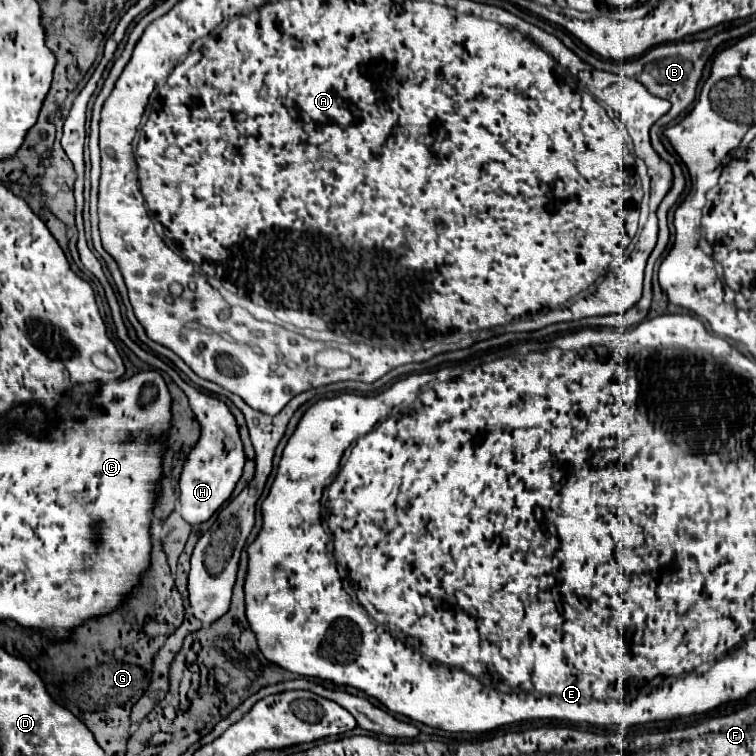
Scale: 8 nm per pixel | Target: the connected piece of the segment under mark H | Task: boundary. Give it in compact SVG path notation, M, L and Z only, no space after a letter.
M152 355L150 365L166 371L172 377L172 381L186 393L186 397L190 399L190 407L196 415L196 421L200 423L200 439L194 445L194 449L188 453L184 467L182 467L182 475L180 475L180 493L182 493L180 495L180 515L190 525L198 525L198 523L204 523L206 519L210 519L212 513L230 497L236 481L242 475L246 457L244 457L238 425L224 401L220 401L218 397L210 397L210 395L194 389L186 381L182 381L180 375L174 371L174 367L164 363L156 355Z

